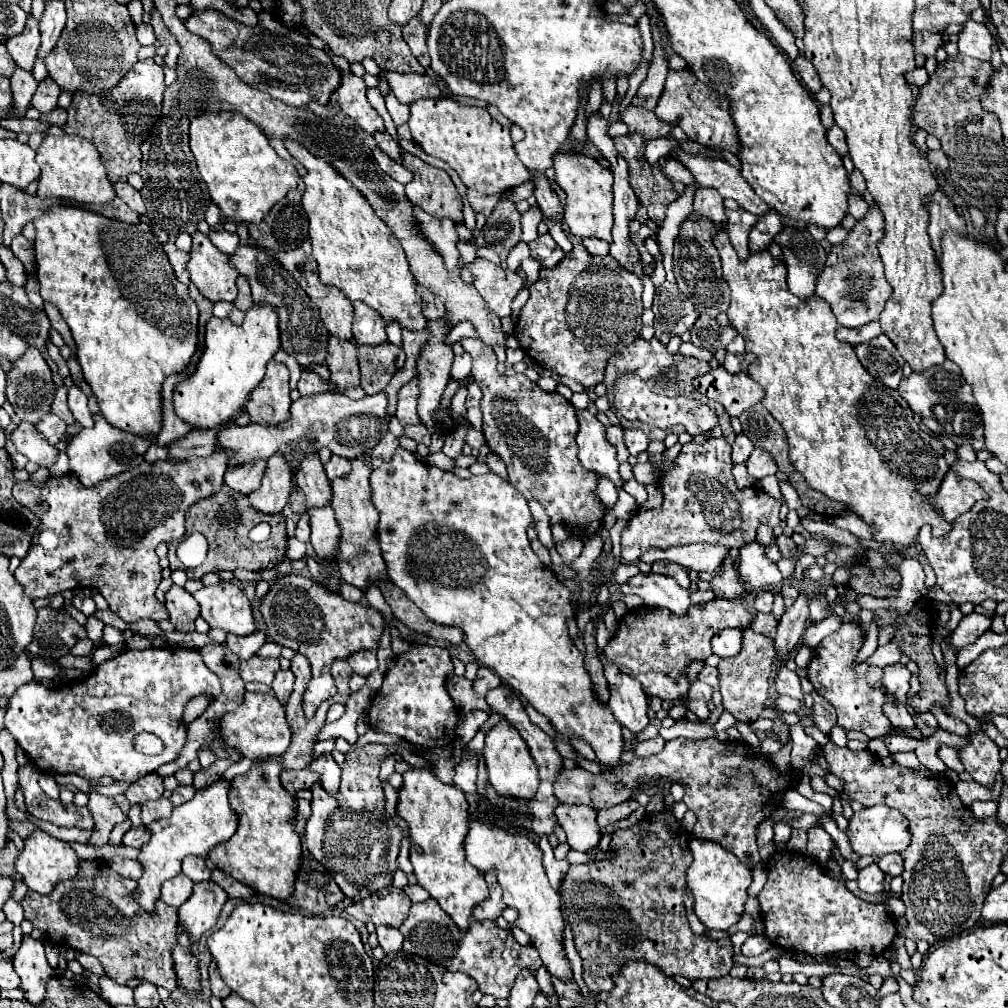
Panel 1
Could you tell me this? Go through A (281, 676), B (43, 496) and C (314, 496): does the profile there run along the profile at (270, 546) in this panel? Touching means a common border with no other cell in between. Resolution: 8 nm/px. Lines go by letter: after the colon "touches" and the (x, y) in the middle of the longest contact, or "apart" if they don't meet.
A: apart
B: touches (195, 504)
C: apart

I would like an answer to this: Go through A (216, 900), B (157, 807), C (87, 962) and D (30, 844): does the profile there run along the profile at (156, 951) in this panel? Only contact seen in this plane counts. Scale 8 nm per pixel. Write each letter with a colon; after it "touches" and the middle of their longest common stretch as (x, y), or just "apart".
A: touches (177, 918)
B: apart
C: touches (96, 959)
D: touches (56, 883)

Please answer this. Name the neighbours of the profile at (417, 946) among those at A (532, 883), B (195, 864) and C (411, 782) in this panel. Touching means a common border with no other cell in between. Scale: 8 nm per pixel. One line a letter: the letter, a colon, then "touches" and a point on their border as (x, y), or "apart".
A: touches (538, 953)
B: apart
C: touches (451, 917)

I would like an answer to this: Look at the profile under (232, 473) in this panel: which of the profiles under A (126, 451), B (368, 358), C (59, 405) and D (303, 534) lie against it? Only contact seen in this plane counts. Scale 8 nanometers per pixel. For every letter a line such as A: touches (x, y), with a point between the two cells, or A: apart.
A: apart
B: apart
C: apart
D: apart

